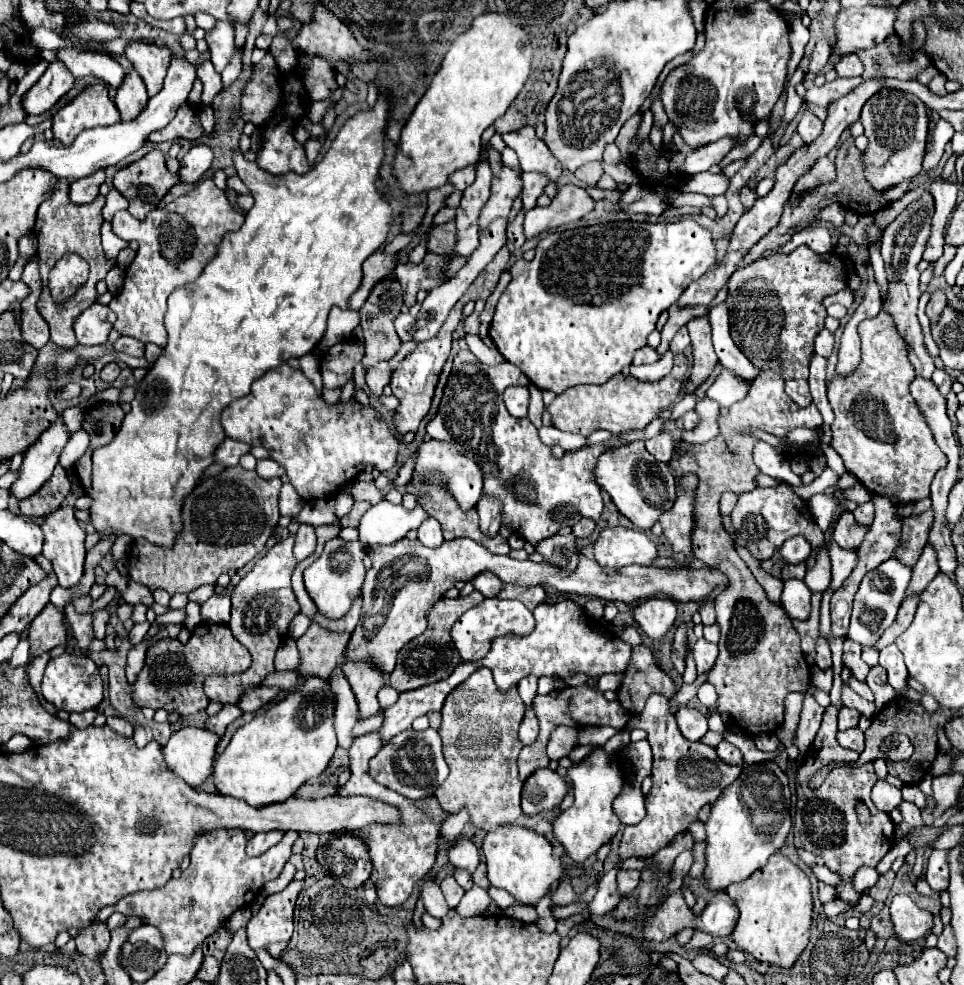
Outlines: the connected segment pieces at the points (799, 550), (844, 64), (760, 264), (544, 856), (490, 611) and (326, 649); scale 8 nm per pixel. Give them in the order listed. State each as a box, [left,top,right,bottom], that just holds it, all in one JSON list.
[[778,536,812,564],[834,54,862,78],[728,246,846,406],[482,824,562,906],[452,598,534,662],[296,620,350,678]]

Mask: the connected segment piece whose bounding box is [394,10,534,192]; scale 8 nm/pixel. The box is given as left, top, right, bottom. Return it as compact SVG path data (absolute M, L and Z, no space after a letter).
M490 10L476 16L472 20L472 26L450 44L450 50L446 52L440 70L434 74L430 88L426 90L402 130L394 160L394 176L406 192L424 192L440 188L446 184L448 176L454 170L466 168L480 160L480 136L488 126L492 126L500 116L506 114L512 100L524 88L532 72L532 54L532 36L524 28L508 20L506 14Z

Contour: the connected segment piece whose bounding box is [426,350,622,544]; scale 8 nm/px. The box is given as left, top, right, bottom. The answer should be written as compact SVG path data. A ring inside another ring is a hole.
M460 350L452 362L452 374L444 388L436 416L428 422L426 432L434 440L450 442L466 458L474 460L484 474L484 494L502 502L502 526L510 526L516 536L536 544L554 536L564 526L574 526L580 518L598 520L602 512L600 486L588 480L592 464L604 448L622 446L618 438L608 444L594 444L566 452L560 460L540 442L538 430L528 418L508 414L502 392L512 384L528 384L528 378L510 362L498 366L482 364L470 350Z

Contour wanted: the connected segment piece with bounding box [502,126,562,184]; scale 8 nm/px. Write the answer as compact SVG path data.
M532 126L522 128L520 132L504 134L502 140L518 154L522 172L538 172L538 174L544 174L552 184L558 182L562 174L562 166L552 156L548 146L536 138Z

